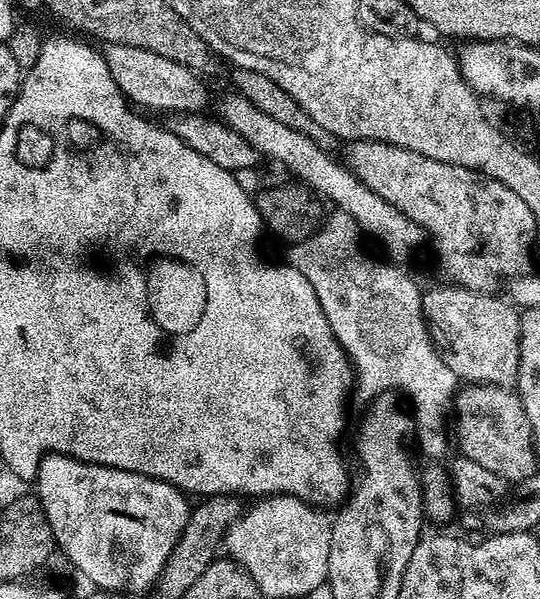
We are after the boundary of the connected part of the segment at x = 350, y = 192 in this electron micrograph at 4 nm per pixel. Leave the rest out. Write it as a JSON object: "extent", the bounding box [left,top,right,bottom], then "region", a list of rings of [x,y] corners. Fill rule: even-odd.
{"extent":[218,92,425,264],"region":[[[230,92],[219,104],[218,115],[224,124],[241,134],[243,138],[262,157],[269,156],[280,162],[295,176],[298,181],[306,184],[313,192],[326,196],[335,204],[336,209],[349,214],[359,223],[360,231],[375,236],[386,248],[386,257],[395,264],[405,264],[418,248],[422,240],[425,240],[423,228],[417,226],[412,219],[406,218],[395,206],[385,202],[380,195],[369,190],[348,169],[332,159],[333,156],[317,146],[310,136],[285,126],[259,110],[244,96],[236,92]]]}

